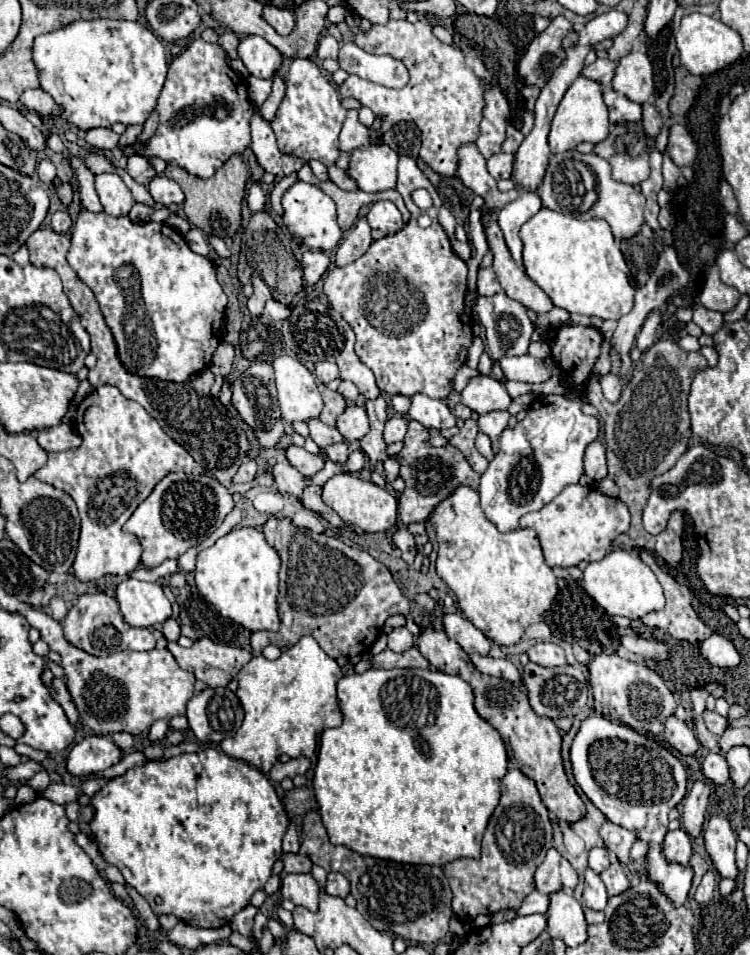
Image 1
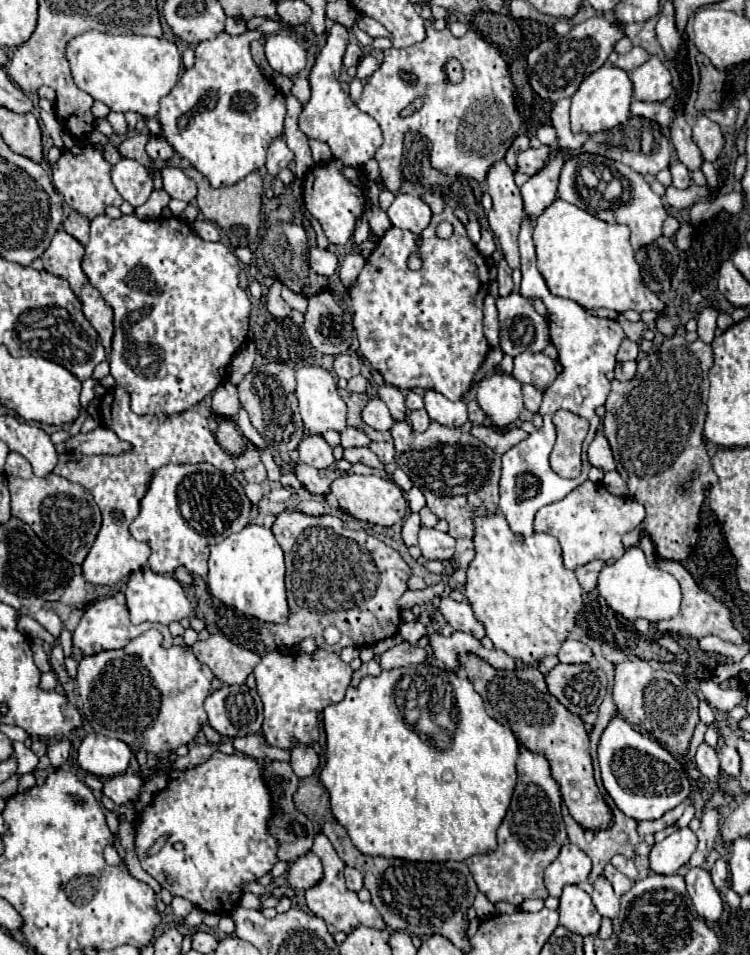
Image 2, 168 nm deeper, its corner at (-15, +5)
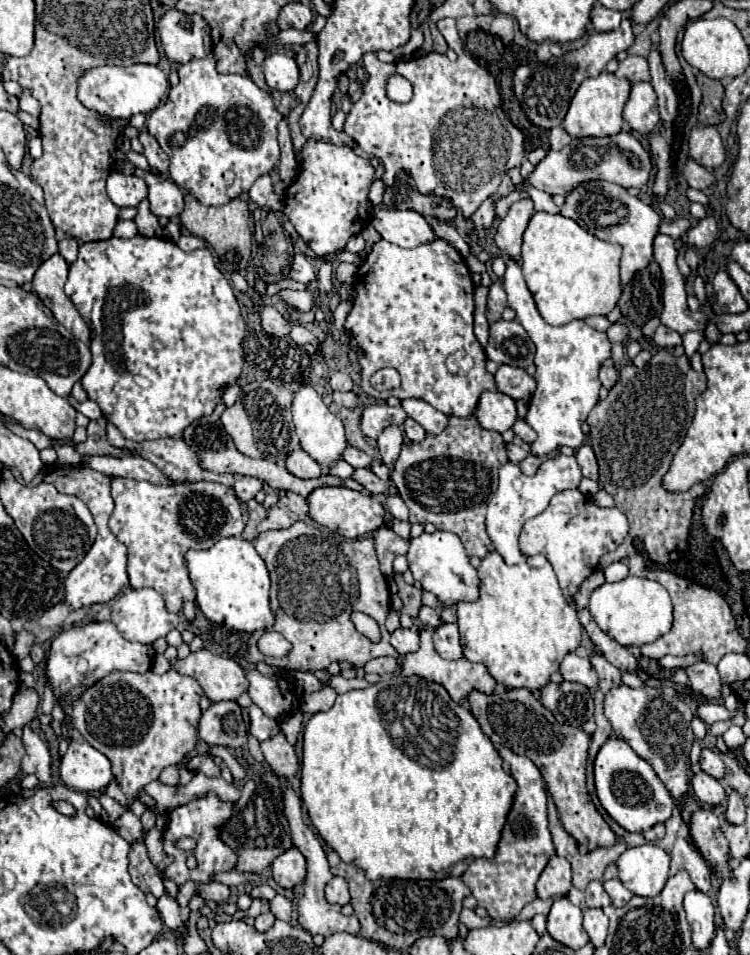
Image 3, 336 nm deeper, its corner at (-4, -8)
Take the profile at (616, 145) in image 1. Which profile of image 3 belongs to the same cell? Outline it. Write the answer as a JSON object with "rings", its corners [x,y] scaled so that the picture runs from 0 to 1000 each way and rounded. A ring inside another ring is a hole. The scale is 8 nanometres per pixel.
{"rings":[[[825,138],[812,145],[764,145],[759,153],[753,153],[745,159],[732,157],[729,163],[713,174],[713,178],[703,184],[703,191],[711,197],[727,199],[729,203],[759,203],[769,193],[780,188],[809,188],[817,193],[825,193],[831,197],[855,197],[865,191],[868,184],[868,165],[865,159],[855,153],[855,149],[839,140]],[[791,163],[801,163],[799,168],[791,168]]]}

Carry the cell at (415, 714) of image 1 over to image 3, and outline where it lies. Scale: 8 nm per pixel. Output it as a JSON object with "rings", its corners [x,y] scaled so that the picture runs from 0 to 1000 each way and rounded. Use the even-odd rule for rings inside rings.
{"rings":[[[527,706],[524,710],[513,710],[487,723],[465,723],[460,727],[452,727],[449,729],[449,735],[441,743],[436,746],[425,746],[425,748],[417,748],[417,752],[409,756],[407,760],[407,771],[404,771],[404,802],[401,802],[401,836],[404,836],[404,842],[409,844],[409,850],[412,850],[412,857],[417,861],[417,865],[423,867],[423,871],[428,873],[428,877],[455,896],[455,901],[460,901],[463,905],[473,905],[479,907],[481,911],[487,911],[487,915],[492,917],[492,921],[503,921],[503,919],[540,919],[540,921],[580,921],[580,919],[593,919],[601,909],[609,911],[612,905],[617,905],[617,911],[620,907],[628,903],[628,901],[636,901],[636,898],[657,898],[660,896],[660,888],[663,888],[663,882],[665,882],[665,875],[668,875],[668,867],[673,863],[673,857],[676,857],[676,850],[681,846],[681,840],[684,840],[684,829],[689,827],[689,821],[687,817],[671,808],[668,804],[668,792],[665,787],[657,783],[655,775],[641,766],[636,754],[631,752],[628,743],[617,737],[609,737],[601,733],[601,729],[596,727],[596,723],[588,718],[588,716],[580,716],[580,714],[569,714],[567,710],[559,710],[559,708],[537,708],[537,706]]]}

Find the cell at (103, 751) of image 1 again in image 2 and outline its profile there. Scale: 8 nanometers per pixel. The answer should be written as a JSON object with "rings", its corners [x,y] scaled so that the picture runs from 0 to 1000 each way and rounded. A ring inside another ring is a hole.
{"rings":[[[117,768],[107,782],[104,782],[104,801],[109,807],[120,809],[120,812],[128,812],[128,814],[152,814],[152,812],[160,812],[171,805],[171,799],[176,795],[176,786],[173,782],[160,776],[160,774],[147,774],[141,770],[133,770],[133,768]]]}

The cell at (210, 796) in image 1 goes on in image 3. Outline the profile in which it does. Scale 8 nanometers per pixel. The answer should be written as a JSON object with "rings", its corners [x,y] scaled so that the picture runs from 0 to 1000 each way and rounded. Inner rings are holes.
{"rings":[[[276,829],[273,834],[265,834],[249,842],[241,842],[225,850],[220,850],[223,854],[223,863],[217,867],[217,890],[223,896],[231,898],[231,905],[225,905],[220,911],[212,911],[215,919],[225,919],[231,921],[236,928],[247,926],[247,924],[263,924],[263,926],[273,926],[273,924],[284,924],[284,917],[292,913],[308,913],[316,907],[316,894],[295,880],[295,867],[300,865],[300,861],[311,854],[311,840],[295,838],[287,829]],[[244,875],[255,875],[263,886],[257,890],[252,890],[260,898],[263,898],[263,909],[252,911],[249,909],[249,890],[241,890],[233,886],[233,882]]]}

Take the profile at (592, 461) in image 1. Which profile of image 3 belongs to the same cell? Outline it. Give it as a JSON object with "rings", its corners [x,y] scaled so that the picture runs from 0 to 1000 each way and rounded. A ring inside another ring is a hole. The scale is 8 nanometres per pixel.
{"rings":[[[777,465],[772,471],[769,471],[769,484],[772,484],[772,490],[777,494],[780,501],[788,501],[788,503],[796,503],[799,501],[799,492],[796,492],[796,482],[793,482],[793,475],[791,475],[791,469],[785,465]]]}

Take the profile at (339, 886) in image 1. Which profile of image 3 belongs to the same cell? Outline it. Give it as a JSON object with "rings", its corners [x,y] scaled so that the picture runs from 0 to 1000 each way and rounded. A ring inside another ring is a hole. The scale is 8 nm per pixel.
{"rings":[[[444,919],[444,921],[436,926],[436,930],[433,930],[433,938],[436,938],[439,945],[444,945],[444,947],[455,947],[455,949],[463,947],[463,945],[468,942],[463,924],[460,924],[457,919]]]}

